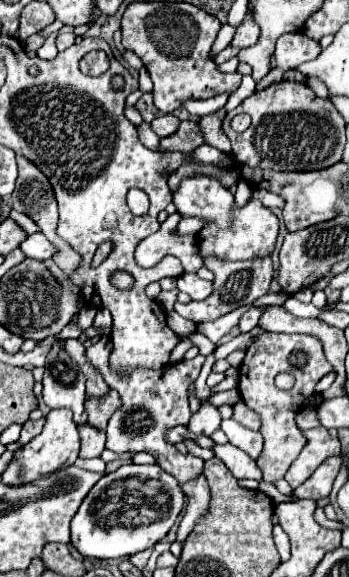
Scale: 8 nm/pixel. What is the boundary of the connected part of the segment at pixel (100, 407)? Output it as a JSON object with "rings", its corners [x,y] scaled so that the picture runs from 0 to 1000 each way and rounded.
{"rings":[[[309,676],[309,686],[292,690],[246,690],[246,714],[252,714],[252,735],[298,745],[321,714],[344,707],[344,686],[332,676]]]}

